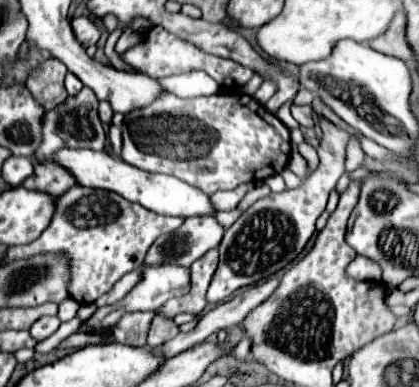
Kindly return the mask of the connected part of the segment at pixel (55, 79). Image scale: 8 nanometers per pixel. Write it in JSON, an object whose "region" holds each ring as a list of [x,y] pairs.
{"region":[[[50,57],[40,61],[40,65],[28,73],[26,87],[30,87],[34,99],[38,99],[38,103],[44,105],[46,111],[50,111],[68,97],[64,89],[64,77],[66,65]]]}

